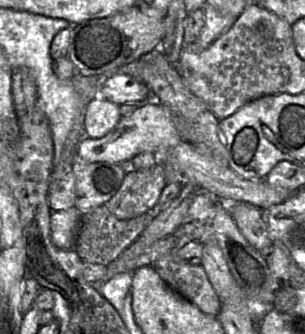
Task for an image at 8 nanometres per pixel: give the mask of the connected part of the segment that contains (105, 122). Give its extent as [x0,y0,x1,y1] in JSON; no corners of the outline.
[84,97,122,139]

